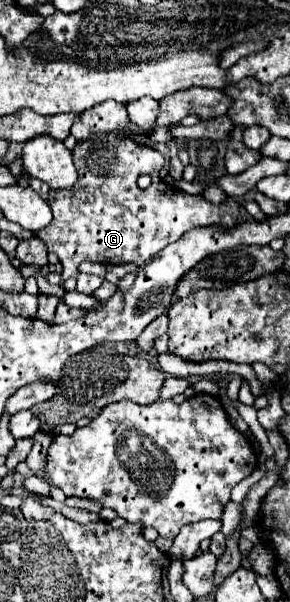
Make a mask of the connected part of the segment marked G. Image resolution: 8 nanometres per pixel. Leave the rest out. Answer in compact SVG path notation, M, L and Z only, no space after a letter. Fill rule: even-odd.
M106 134L78 142L74 164L78 182L72 188L50 192L48 204L54 218L46 228L36 232L36 238L46 244L48 252L58 254L64 266L62 280L76 276L78 264L84 260L102 264L134 262L142 266L192 228L232 228L238 220L240 206L234 198L222 204L210 204L202 196L186 194L160 180L158 168L164 166L164 156L158 150L138 146L130 140L130 134ZM140 174L152 178L150 188L138 188L136 180Z

